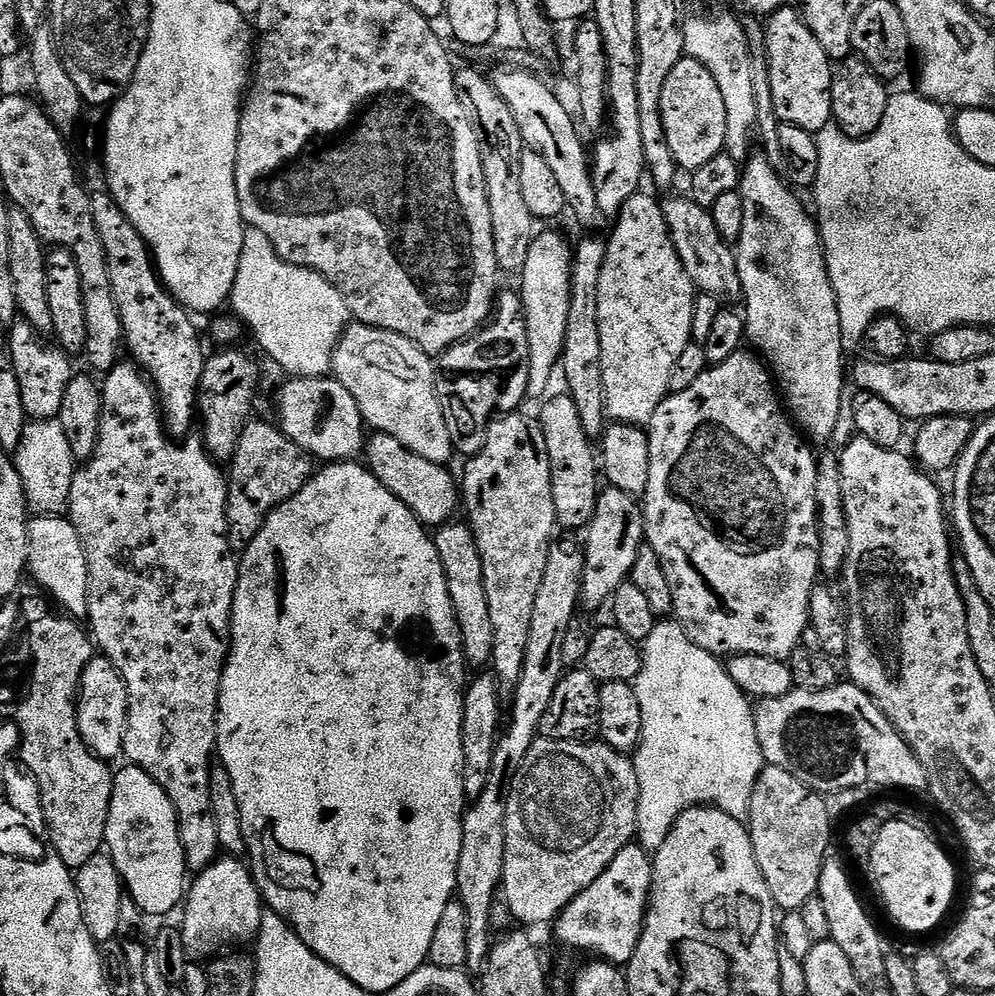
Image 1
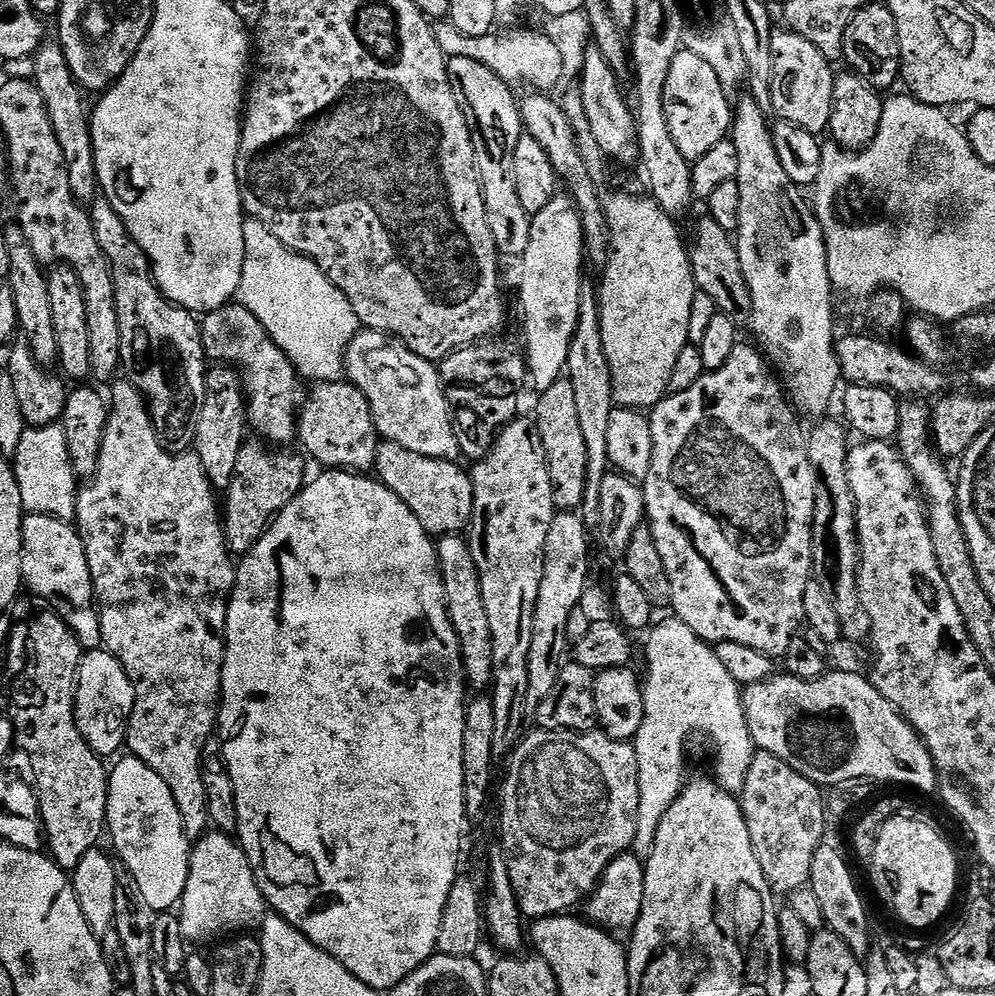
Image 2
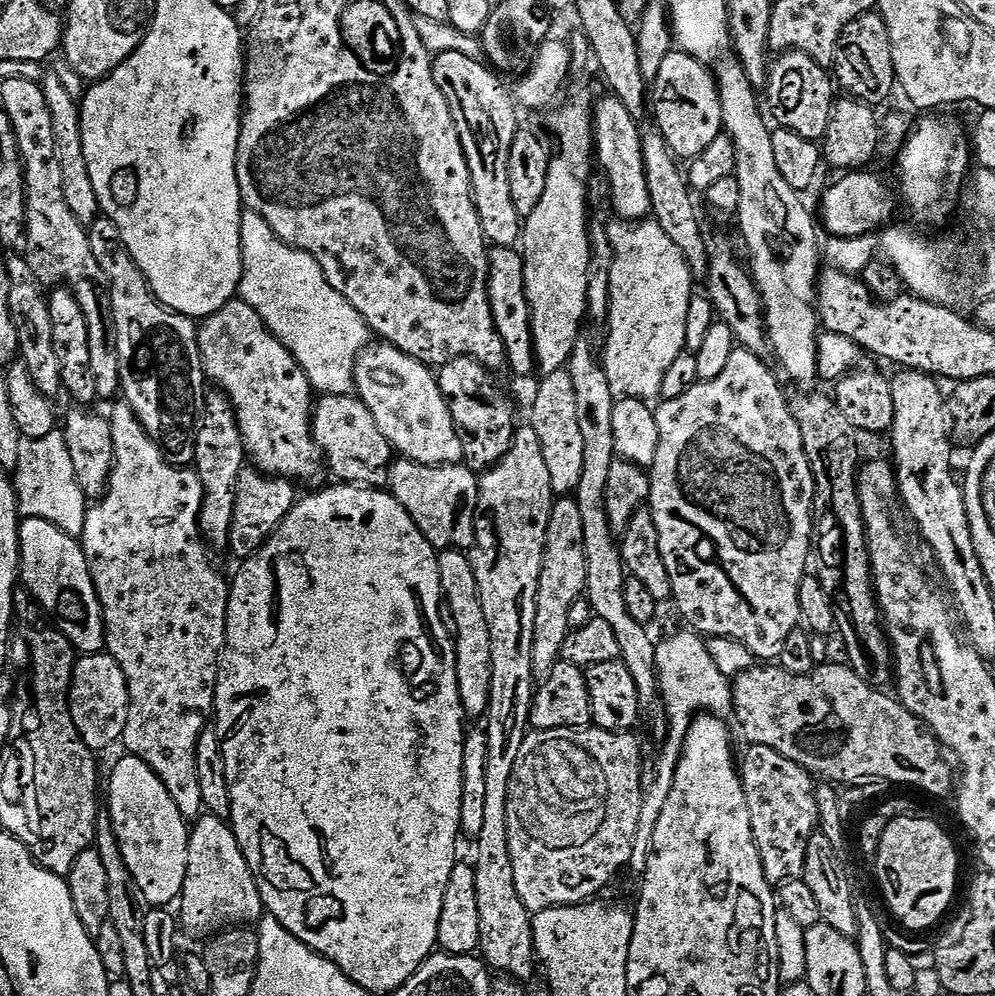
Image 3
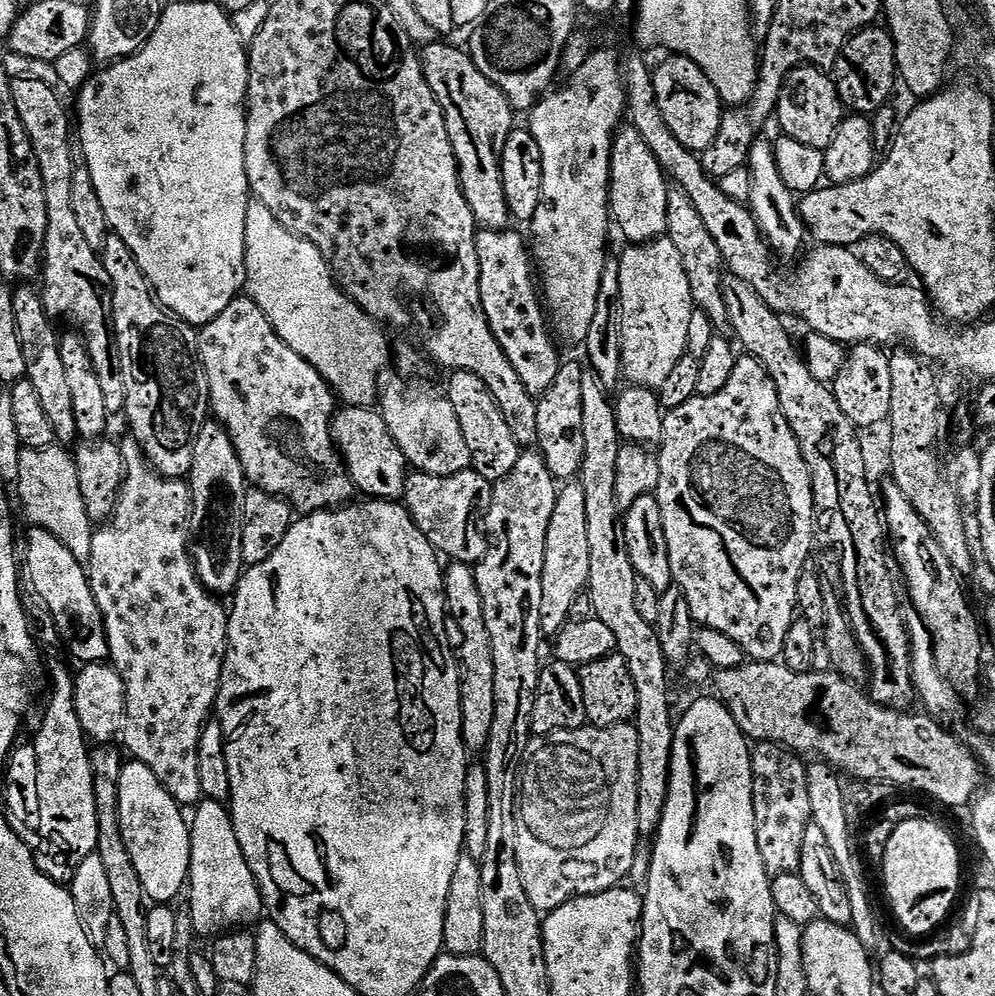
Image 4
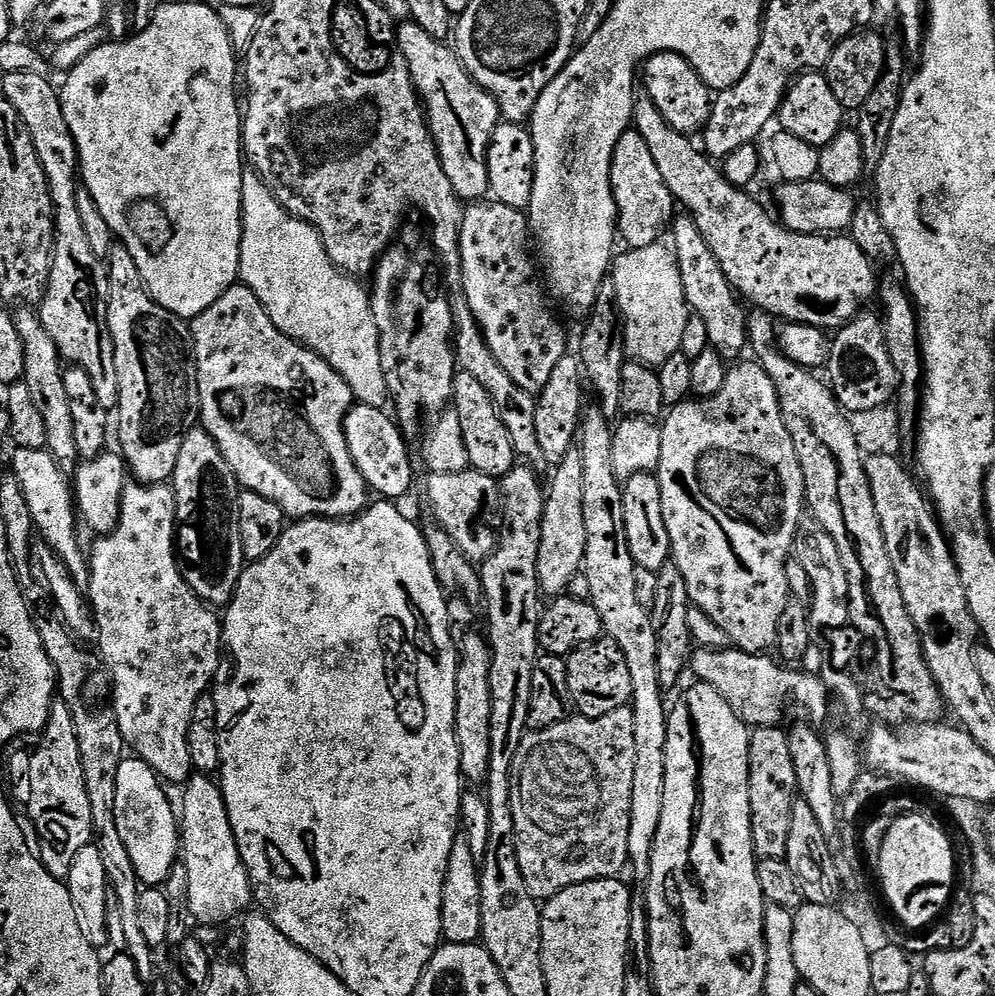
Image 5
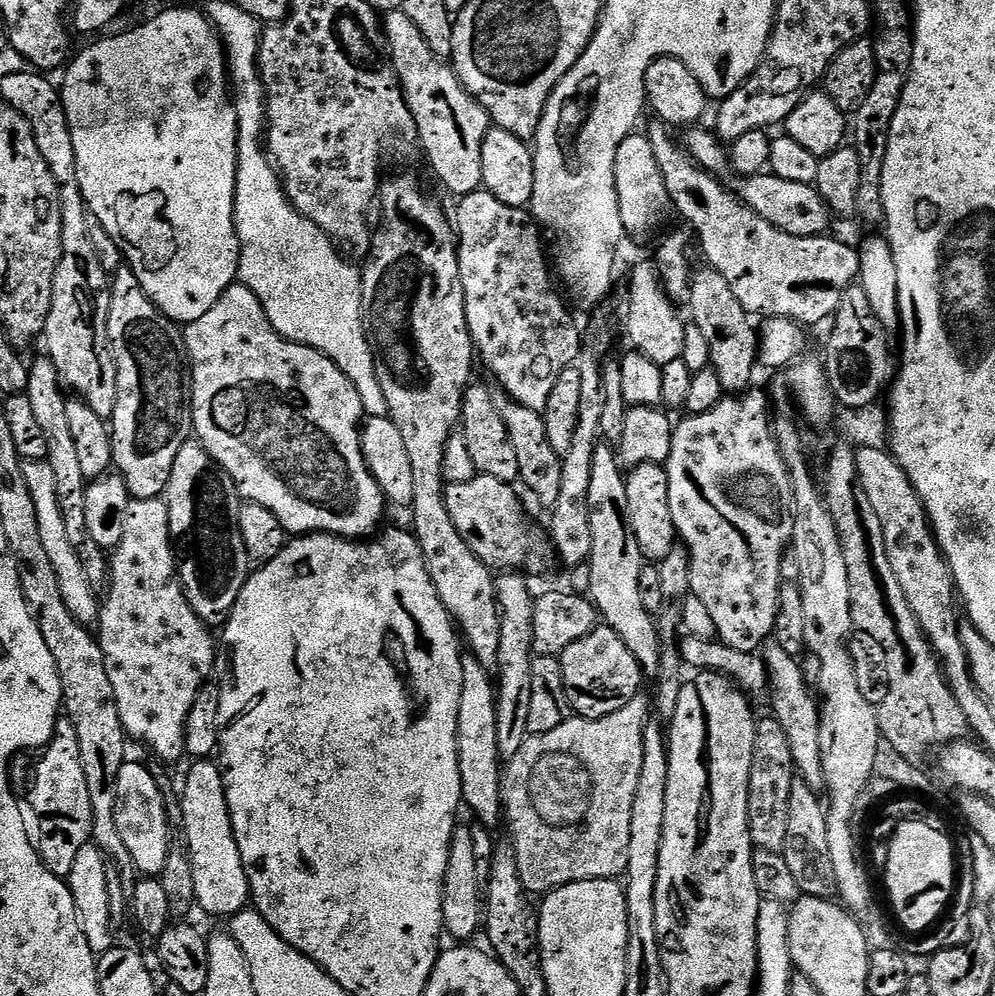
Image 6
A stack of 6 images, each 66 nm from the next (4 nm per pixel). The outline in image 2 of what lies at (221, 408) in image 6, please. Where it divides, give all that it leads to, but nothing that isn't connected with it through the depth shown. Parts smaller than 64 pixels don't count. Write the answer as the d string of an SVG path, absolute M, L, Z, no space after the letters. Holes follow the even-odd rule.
M229 302L207 313L199 321L199 326L205 357L235 368L243 379L251 431L269 445L291 445L288 443L298 436L298 413L302 407L302 377L292 365L291 358L272 341L262 322L258 322L258 318L239 302Z

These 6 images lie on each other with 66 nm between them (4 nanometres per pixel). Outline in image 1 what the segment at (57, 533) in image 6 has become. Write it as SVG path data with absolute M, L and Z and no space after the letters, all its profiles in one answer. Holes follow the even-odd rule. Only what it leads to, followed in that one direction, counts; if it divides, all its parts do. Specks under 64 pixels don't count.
M59 419L29 422L22 430L22 442L15 450L14 463L24 483L24 497L33 513L57 517L67 513L70 486L76 477L78 461L70 450L66 430L62 430Z

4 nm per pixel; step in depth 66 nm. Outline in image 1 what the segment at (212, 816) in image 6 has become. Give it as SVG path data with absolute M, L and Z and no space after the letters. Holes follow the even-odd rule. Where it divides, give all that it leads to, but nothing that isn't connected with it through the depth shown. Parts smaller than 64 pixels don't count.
M221 855L193 880L196 881L193 884L191 881L186 892L186 903L182 908L184 950L189 957L212 958L221 950L227 949L227 944L255 941L260 935L266 905L260 895L260 887L256 885L256 877L252 875L252 869L243 859Z

